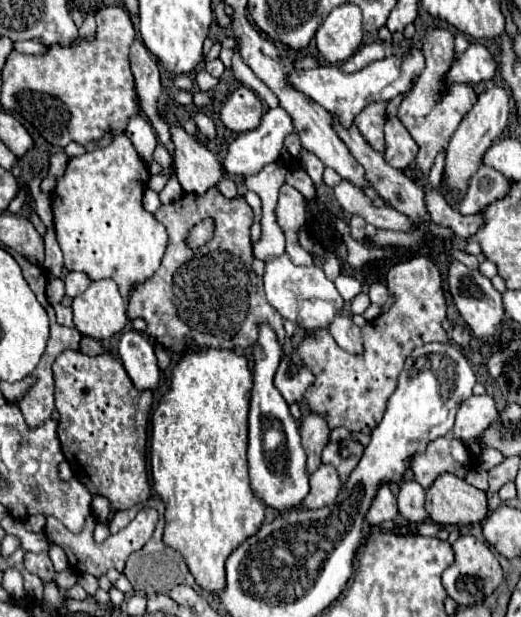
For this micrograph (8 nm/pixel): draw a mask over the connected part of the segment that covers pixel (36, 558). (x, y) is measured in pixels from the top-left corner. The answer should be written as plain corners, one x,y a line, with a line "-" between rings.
26,552
24,554
24,568
36,576
40,576
44,582
50,582
54,578
54,568
48,558
48,552

